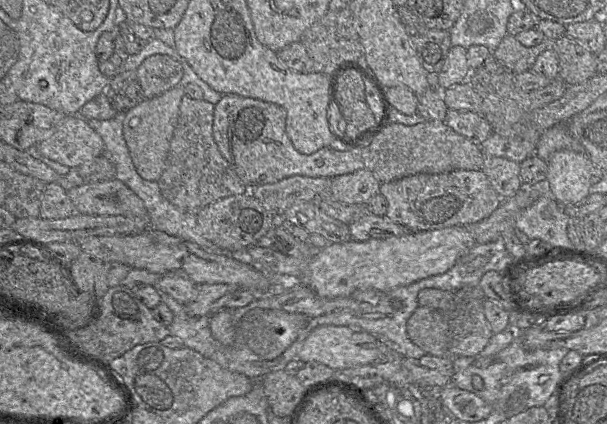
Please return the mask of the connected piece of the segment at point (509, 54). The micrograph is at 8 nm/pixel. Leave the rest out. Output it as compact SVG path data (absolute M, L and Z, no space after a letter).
M507 34L492 54L501 66L513 74L520 74L530 71L537 57L552 48L555 41L545 37L539 45L525 47L515 37Z

